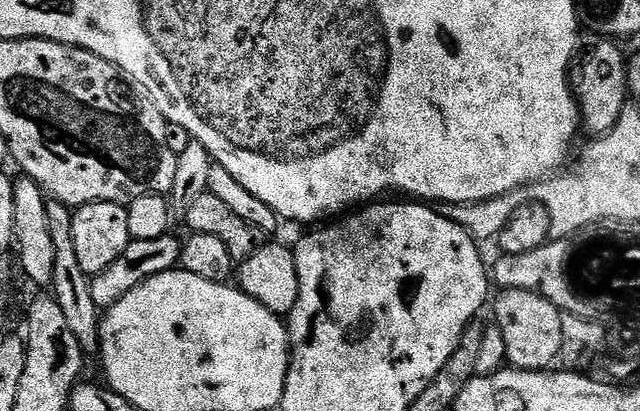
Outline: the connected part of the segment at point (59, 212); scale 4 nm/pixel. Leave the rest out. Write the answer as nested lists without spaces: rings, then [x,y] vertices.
[[[54,200],[48,201],[49,233],[53,236],[54,263],[53,280],[49,287],[54,301],[61,306],[73,336],[77,336],[77,344],[83,349],[84,355],[99,354],[99,323],[101,321],[101,308],[93,304],[91,291],[91,278],[81,272],[81,264],[77,264],[77,247],[73,245],[73,210],[70,206],[63,206]]]

